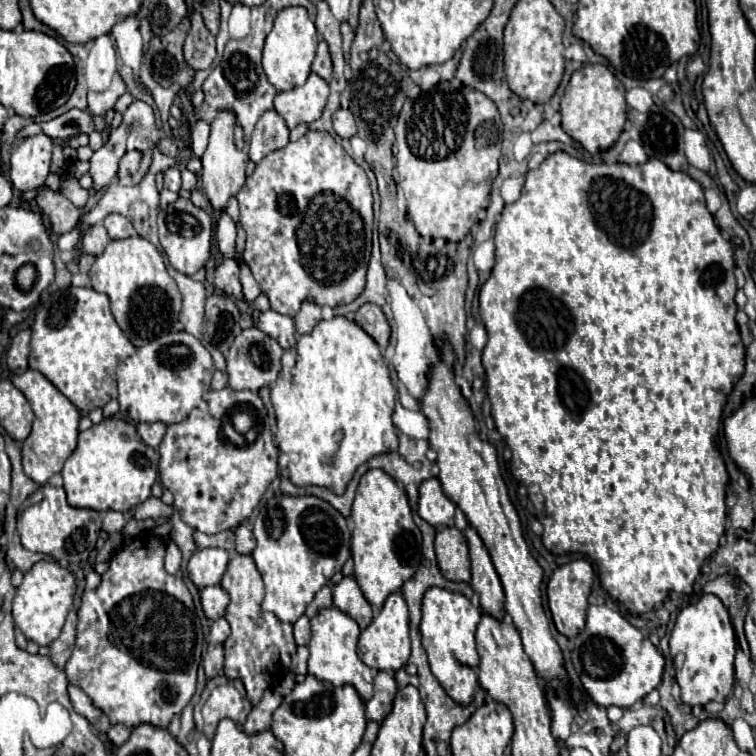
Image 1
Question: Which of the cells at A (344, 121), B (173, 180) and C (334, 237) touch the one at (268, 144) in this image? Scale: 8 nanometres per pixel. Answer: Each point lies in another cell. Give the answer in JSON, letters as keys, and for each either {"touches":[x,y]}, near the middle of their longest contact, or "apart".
{"A":"apart","B":"apart","C":{"touches":[272,151]}}

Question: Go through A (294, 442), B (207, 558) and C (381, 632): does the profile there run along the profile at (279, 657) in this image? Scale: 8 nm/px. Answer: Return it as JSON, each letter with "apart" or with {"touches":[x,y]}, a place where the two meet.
{"A":"apart","B":{"touches":[225,570]},"C":"apart"}

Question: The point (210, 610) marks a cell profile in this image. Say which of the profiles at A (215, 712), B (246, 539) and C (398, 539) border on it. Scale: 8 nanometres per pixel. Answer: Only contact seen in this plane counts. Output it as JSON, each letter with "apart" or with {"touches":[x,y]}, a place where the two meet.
{"A":"apart","B":"apart","C":"apart"}

